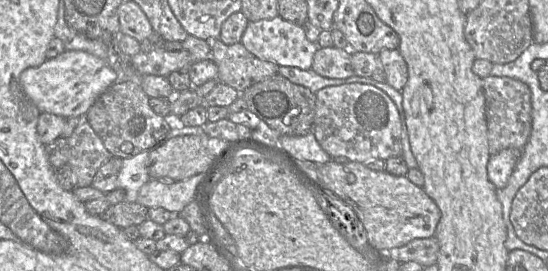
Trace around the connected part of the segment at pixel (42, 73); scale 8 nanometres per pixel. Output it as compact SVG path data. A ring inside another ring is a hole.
M64 51L38 67L29 67L20 75L27 97L41 113L52 113L66 119L85 117L97 98L116 80L117 73L104 59L86 51Z

